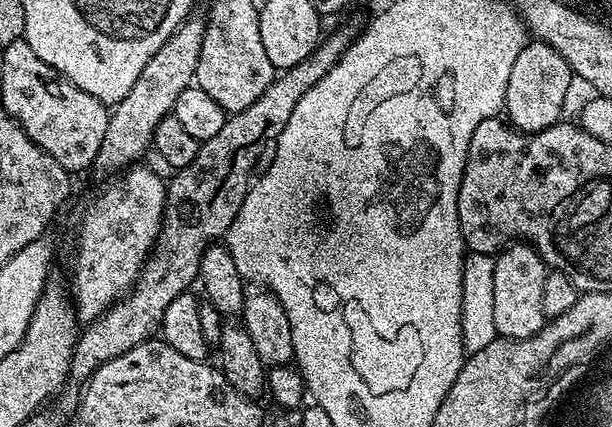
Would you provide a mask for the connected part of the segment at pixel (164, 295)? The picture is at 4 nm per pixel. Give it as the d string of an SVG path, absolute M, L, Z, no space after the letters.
M343 26L331 35L324 37L315 51L301 64L282 71L261 92L261 96L249 108L230 115L227 122L209 140L201 143L193 164L174 171L167 182L167 199L163 201L163 226L159 229L158 239L143 269L139 271L135 285L125 297L112 304L100 318L86 323L80 333L75 351L71 357L72 379L82 384L90 378L91 373L101 364L137 348L137 344L152 341L160 333L165 308L177 300L177 296L188 293L191 285L196 285L199 276L199 265L207 247L216 240L222 239L245 196L251 191L253 181L251 169L259 158L263 146L270 147L279 134L289 124L297 100L329 72L341 60L341 56L359 37L360 27Z

